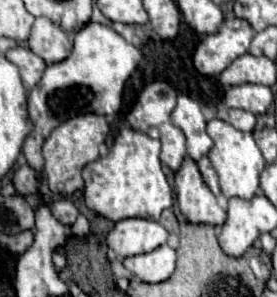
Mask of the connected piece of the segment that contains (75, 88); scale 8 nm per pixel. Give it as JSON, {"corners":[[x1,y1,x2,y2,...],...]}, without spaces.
{"corners":[[89,22,75,34,75,44,71,54,57,64,49,64,43,72,43,80,27,96,27,112,33,122,33,132,23,142,23,154,29,166,41,174,43,170,43,156,41,156,41,142,51,134,55,126,63,120,79,116,79,114,117,114,121,108,121,96,127,78,137,68,141,60,139,48,125,42,113,28,103,24]]}

